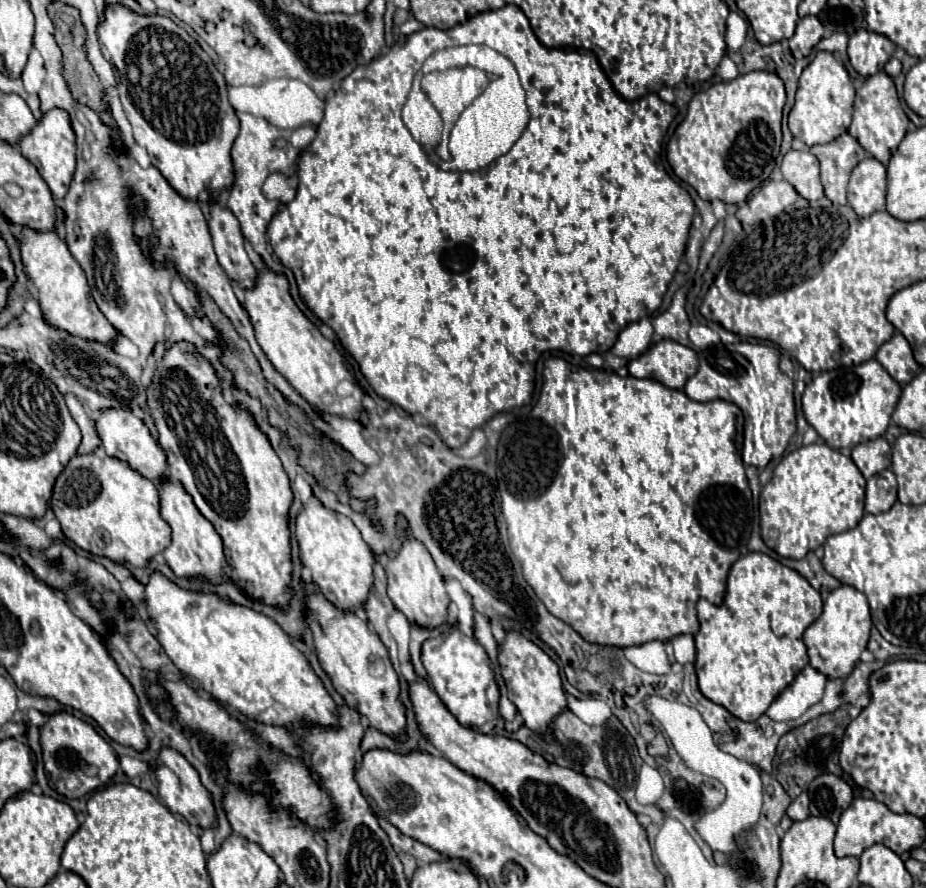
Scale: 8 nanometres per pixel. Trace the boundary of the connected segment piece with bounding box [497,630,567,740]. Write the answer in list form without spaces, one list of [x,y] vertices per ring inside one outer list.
[[[515,630],[505,632],[505,642],[497,646],[499,648],[499,666],[501,666],[501,676],[507,684],[507,696],[509,700],[517,706],[519,714],[523,716],[525,724],[537,732],[543,734],[547,740],[553,740],[549,724],[553,718],[567,708],[565,700],[565,690],[561,686],[561,676],[557,664],[531,640],[521,636]]]

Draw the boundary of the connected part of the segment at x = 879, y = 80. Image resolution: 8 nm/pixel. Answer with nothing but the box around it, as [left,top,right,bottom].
[849,72,909,166]

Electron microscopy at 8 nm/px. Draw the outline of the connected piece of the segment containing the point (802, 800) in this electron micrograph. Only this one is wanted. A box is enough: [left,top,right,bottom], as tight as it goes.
[787,792,810,820]

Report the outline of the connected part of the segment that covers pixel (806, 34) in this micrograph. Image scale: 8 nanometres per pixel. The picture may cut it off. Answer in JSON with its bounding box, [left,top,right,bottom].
[789,16,823,58]

